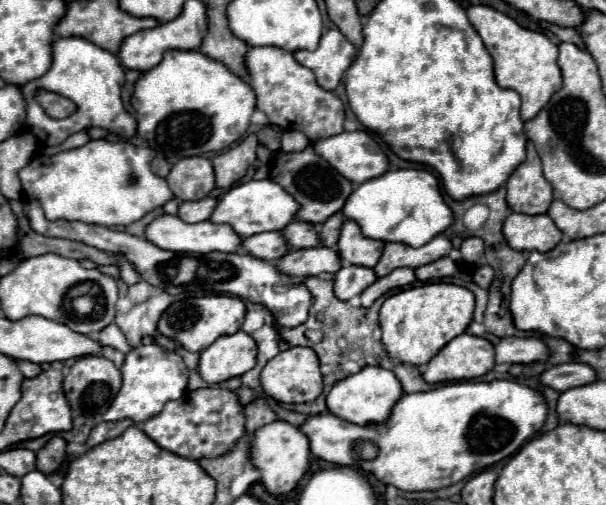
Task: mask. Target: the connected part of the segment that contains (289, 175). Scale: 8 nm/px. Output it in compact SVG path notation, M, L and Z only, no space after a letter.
M308 145L304 151L298 153L284 153L278 151L274 165L270 169L270 179L278 185L284 187L286 193L290 193L296 203L300 205L296 219L312 223L312 225L320 225L324 223L330 215L338 213L344 207L344 201L348 199L348 193L352 193L352 183L344 177L340 177L340 173L336 173L336 169L332 169L328 165L328 161L324 161L322 157L318 157L312 149L312 145Z

